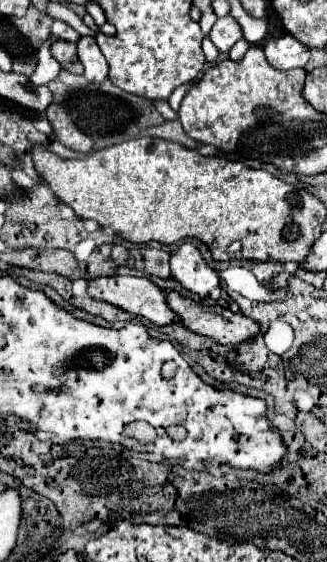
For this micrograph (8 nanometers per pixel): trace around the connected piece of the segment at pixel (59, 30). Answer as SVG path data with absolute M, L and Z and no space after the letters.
M54 21L54 25L52 25L52 35L56 37L56 39L64 39L64 41L72 41L72 43L76 43L78 39L80 39L80 35L78 35L78 31L74 31L70 25L66 25L64 21Z

